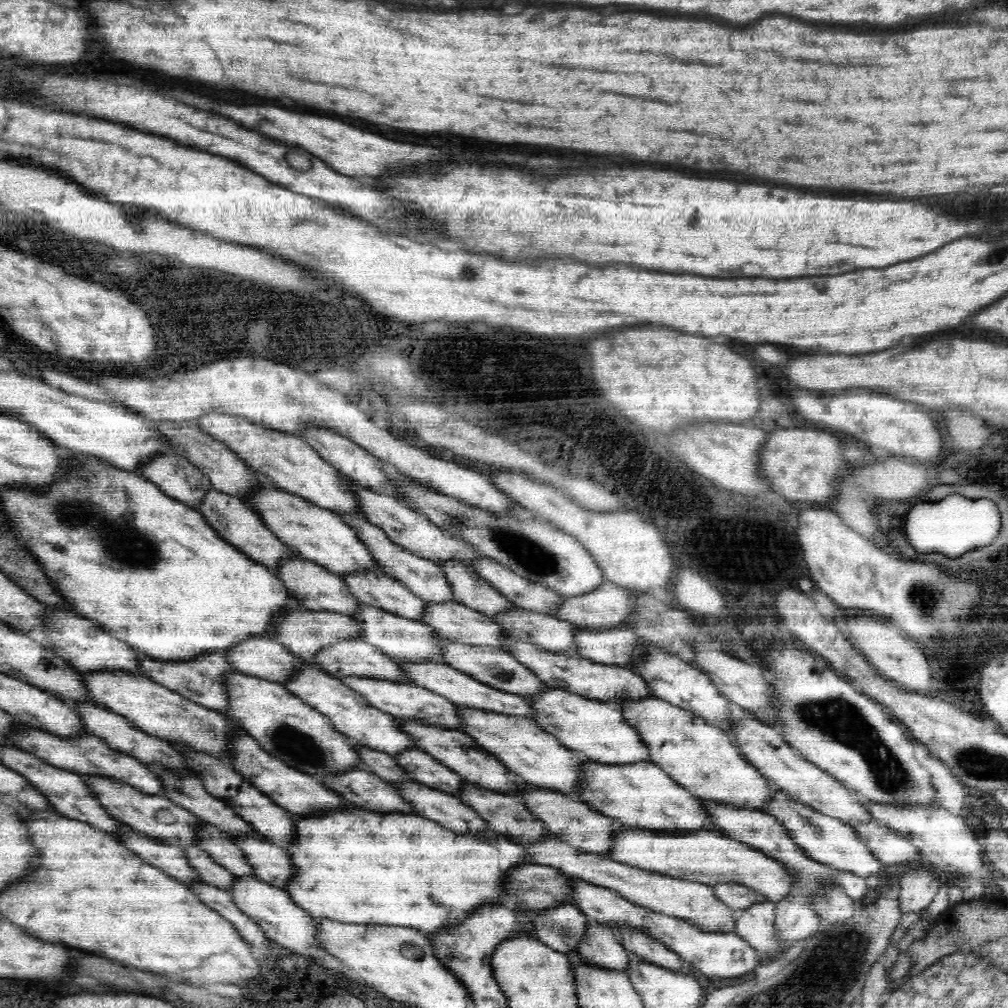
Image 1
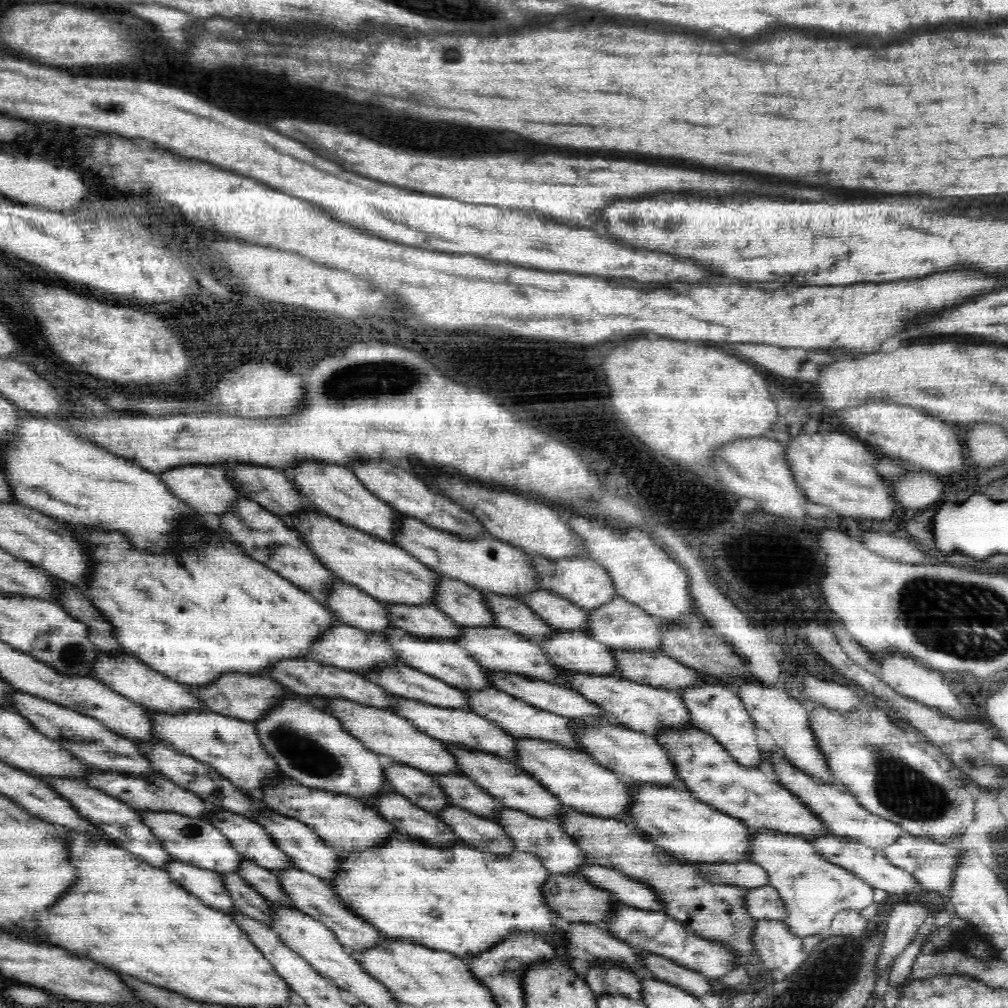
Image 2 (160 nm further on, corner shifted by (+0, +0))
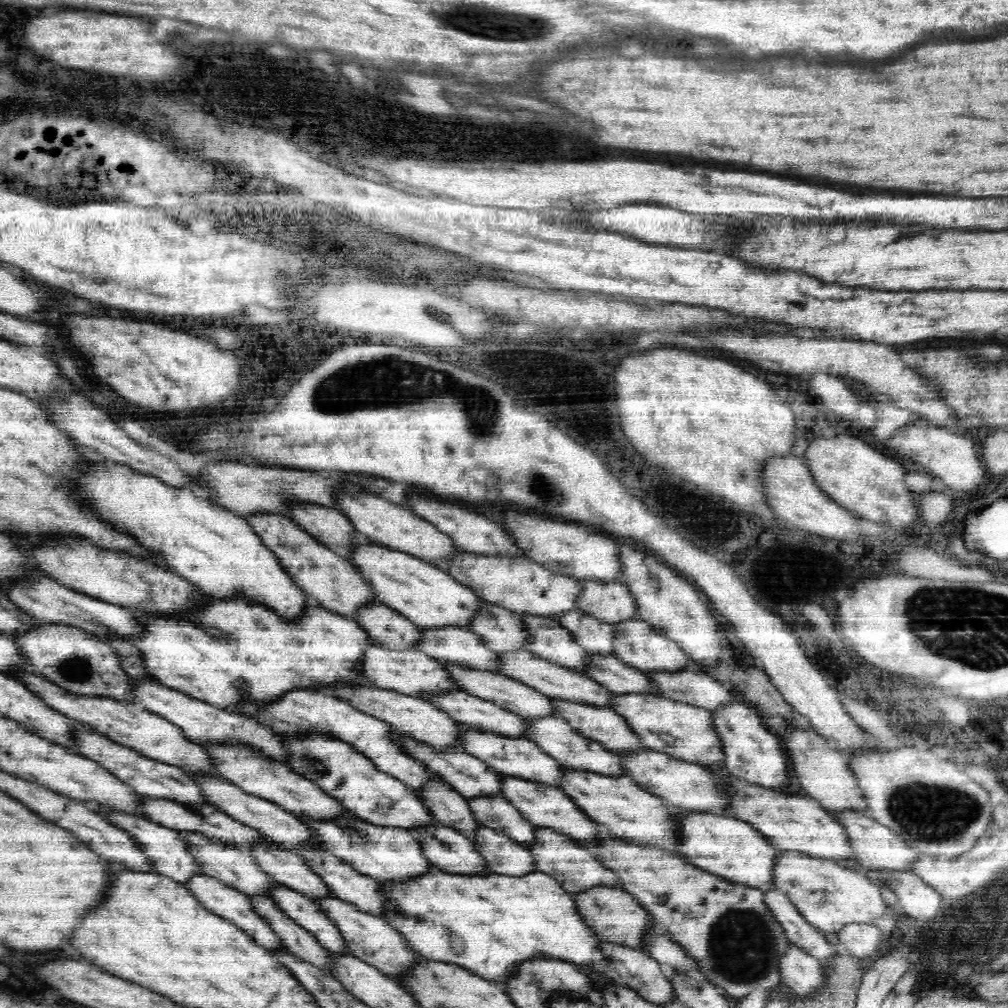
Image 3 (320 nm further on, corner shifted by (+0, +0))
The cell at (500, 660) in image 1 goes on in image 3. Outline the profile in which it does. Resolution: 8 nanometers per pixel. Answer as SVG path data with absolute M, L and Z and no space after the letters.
M551 698L552 707L574 728L576 733L599 742L606 750L632 754L643 747L640 738L628 727L626 720L612 708L576 704Z

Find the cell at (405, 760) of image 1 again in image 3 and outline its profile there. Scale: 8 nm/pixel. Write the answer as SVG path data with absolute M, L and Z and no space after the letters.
M504 796L466 798L466 803L481 826L501 831L527 849L534 844L536 827Z

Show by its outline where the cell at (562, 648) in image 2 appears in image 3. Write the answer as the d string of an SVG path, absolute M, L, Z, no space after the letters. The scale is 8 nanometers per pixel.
M591 654L591 660L584 668L584 676L596 681L615 694L638 694L645 692L661 696L650 683L644 671L634 668L614 655Z

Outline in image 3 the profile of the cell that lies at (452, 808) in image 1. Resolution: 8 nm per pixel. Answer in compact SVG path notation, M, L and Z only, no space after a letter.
M481 826L476 830L474 849L484 857L492 873L510 877L524 877L534 873L537 865L530 850L514 842L501 831Z

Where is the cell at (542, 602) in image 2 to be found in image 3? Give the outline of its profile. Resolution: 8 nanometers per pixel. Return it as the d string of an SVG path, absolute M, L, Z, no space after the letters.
M580 609L565 613L556 621L567 628L574 641L588 653L615 656L614 624L597 620Z

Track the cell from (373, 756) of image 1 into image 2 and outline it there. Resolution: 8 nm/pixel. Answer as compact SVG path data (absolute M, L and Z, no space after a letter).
M394 763L384 770L387 784L394 792L409 798L416 806L436 815L450 803L444 789L438 785L438 779L420 769Z

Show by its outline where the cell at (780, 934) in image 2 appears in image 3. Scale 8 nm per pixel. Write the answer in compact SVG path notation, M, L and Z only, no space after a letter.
M788 942L788 950L780 958L778 972L785 988L797 996L816 994L826 984L821 962L792 942Z

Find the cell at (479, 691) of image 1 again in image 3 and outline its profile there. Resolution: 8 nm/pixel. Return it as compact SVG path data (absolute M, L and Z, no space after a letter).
M542 716L542 718L524 718L527 722L527 739L534 741L542 751L555 758L562 766L572 770L588 770L596 774L626 776L620 755L606 750L599 742L576 733L574 728L561 716Z

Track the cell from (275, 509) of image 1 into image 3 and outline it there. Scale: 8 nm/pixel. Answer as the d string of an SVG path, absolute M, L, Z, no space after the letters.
M359 537L359 540L350 548L350 552L343 553L348 561L354 563L359 574L365 582L373 587L377 601L394 609L397 613L404 615L410 622L413 622L419 629L431 628L432 626L457 626L468 628L479 614L481 600L470 588L457 582L449 576L443 568L435 567L426 561L416 558L398 550L390 550L384 546L376 545L366 539Z

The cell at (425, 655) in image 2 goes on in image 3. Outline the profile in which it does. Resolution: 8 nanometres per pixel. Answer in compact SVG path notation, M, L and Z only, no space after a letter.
M448 665L446 666L450 677L456 681L456 685L470 695L493 702L502 708L521 716L522 718L542 718L542 716L556 716L558 711L552 707L552 699L538 690L507 677L504 674L466 668L465 666Z

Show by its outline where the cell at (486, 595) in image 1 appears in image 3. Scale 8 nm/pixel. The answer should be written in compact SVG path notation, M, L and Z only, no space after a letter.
M535 615L521 616L525 622L524 627L528 629L529 650L532 654L584 675L591 654L574 641L567 628L554 619Z

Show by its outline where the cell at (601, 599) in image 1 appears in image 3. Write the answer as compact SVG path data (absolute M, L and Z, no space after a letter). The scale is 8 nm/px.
M631 619L614 625L615 656L622 662L646 672L678 672L689 669L689 657L676 642L670 641L648 622Z

